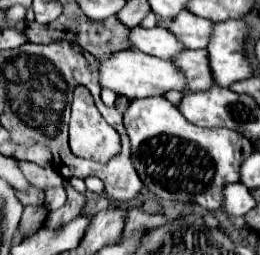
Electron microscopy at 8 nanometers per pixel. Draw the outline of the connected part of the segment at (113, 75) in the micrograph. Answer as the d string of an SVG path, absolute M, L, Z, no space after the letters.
M124 50L118 54L112 54L110 58L100 60L98 66L100 74L100 86L110 88L120 96L128 98L150 98L150 96L164 96L168 90L186 92L186 76L180 68L172 64L172 60L162 60L150 54L142 54L136 50Z

